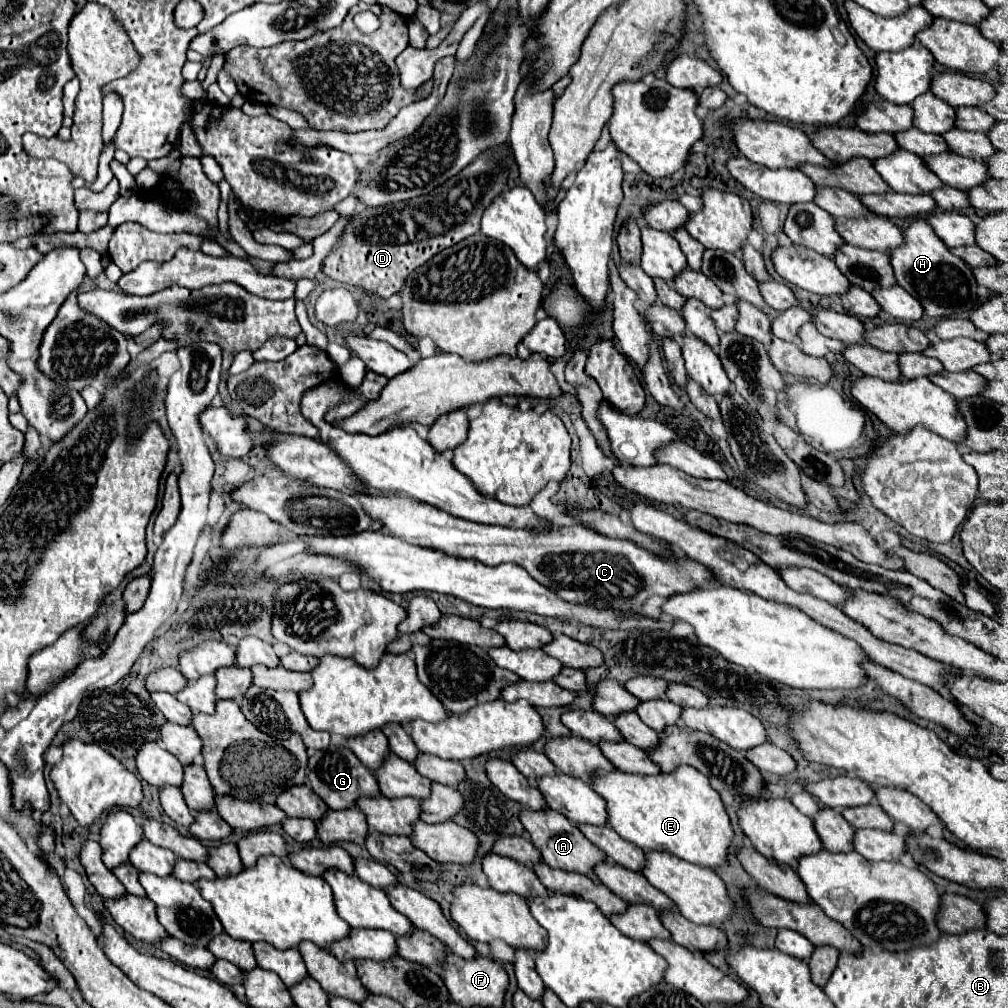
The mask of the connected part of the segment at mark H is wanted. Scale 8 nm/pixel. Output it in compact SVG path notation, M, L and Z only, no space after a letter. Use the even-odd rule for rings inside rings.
M914 218L908 228L902 230L902 234L904 242L888 252L898 286L902 286L916 300L920 300L926 316L968 318L970 312L980 304L976 294L978 284L972 276L970 266L962 258L956 258L946 250L944 242L934 234L934 230L930 228L930 224L924 222L924 218Z

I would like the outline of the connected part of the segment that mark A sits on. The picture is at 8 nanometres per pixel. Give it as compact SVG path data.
M522 808L522 826L528 830L532 844L540 850L542 860L546 860L546 864L550 864L552 868L562 868L562 870L572 870L572 872L580 872L590 876L594 882L600 882L594 874L594 864L598 864L600 860L606 860L606 854L596 848L580 830L576 824L572 824L570 820L566 820L566 816L544 808L544 810L530 810L530 808Z

